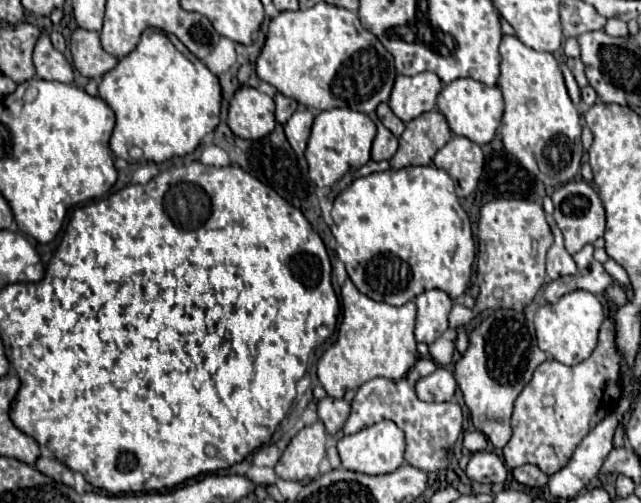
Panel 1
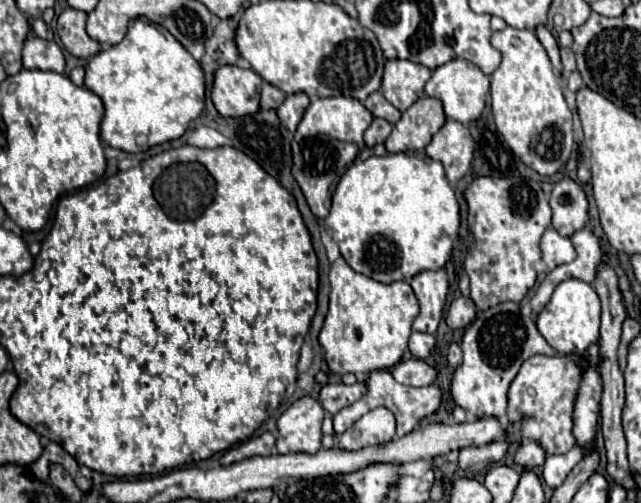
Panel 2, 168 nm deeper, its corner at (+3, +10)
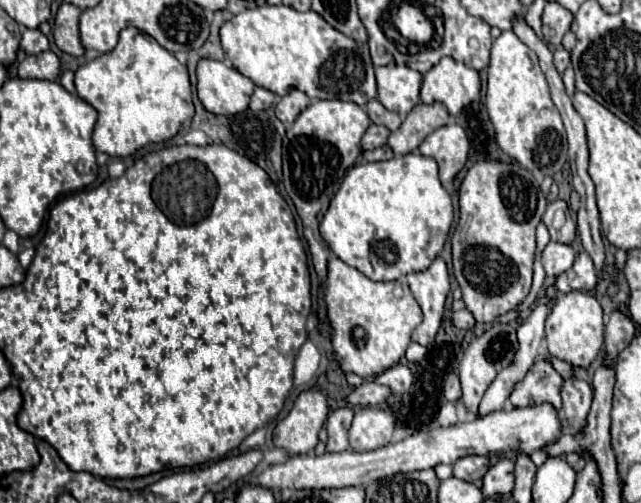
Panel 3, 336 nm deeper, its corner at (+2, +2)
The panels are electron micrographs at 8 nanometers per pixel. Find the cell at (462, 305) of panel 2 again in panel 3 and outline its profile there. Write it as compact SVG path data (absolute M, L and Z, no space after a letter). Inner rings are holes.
M460 309L460 311L454 311L452 323L454 323L454 327L458 327L458 329L472 329L476 321L474 321L474 317L472 317L472 313L470 313L468 309Z

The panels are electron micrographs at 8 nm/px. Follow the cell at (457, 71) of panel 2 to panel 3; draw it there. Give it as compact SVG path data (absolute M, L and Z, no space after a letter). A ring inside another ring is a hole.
M444 57L434 65L422 81L420 99L424 103L440 101L452 117L458 117L464 107L480 99L480 75L452 57Z

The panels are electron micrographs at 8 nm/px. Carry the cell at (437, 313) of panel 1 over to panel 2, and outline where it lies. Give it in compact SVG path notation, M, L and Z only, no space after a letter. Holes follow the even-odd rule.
M445 269L417 273L411 279L411 287L413 287L413 291L419 299L419 307L421 307L419 317L413 321L413 329L423 331L423 333L435 333L437 325L441 321L445 297L449 291Z

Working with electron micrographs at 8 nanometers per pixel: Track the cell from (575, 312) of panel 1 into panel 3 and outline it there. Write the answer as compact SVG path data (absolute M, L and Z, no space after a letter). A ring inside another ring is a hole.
M570 291L570 293L558 295L546 319L546 343L548 343L550 355L570 363L572 367L588 367L598 357L598 351L604 345L602 307L596 301L596 297L582 291Z

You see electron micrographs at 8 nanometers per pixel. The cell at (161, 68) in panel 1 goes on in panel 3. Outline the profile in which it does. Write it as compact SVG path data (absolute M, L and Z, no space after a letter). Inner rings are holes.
M134 27L122 29L120 41L114 51L104 53L94 61L82 65L76 71L74 83L78 95L98 111L98 121L92 135L95 149L112 157L128 157L142 149L146 143L170 141L178 133L180 125L194 117L192 87L186 65L182 65L168 49L158 45L158 41Z

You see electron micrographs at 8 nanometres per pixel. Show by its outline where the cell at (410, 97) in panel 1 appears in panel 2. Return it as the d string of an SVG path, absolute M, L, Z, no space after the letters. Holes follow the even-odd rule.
M401 59L385 61L381 93L399 111L409 109L419 97L425 95L423 87L429 81L431 71L425 65Z

